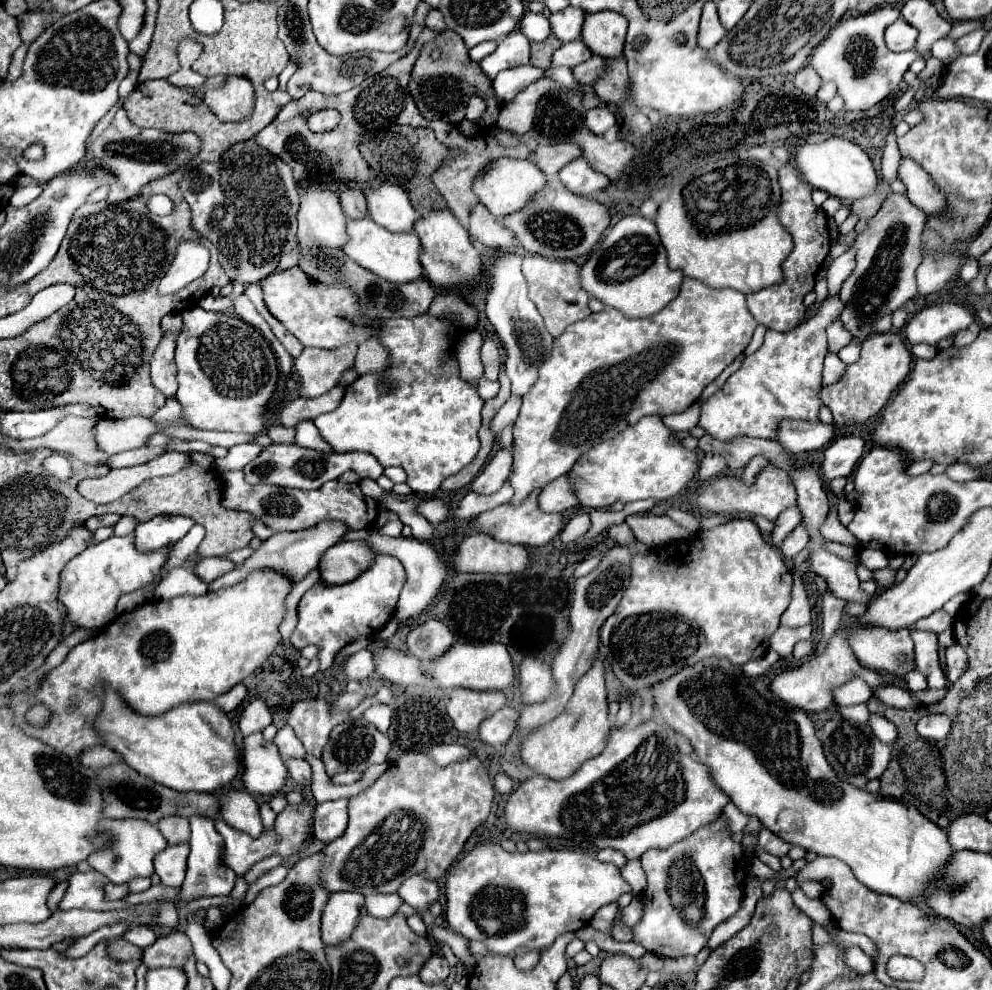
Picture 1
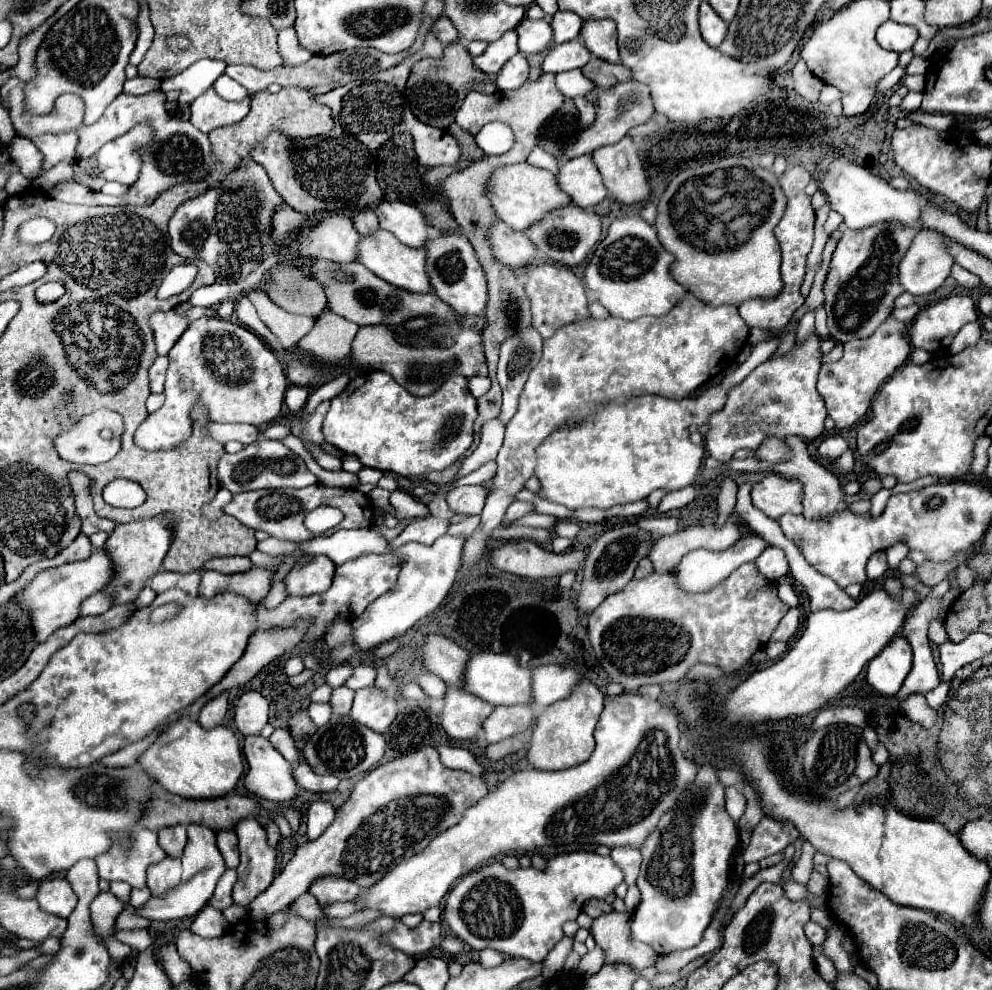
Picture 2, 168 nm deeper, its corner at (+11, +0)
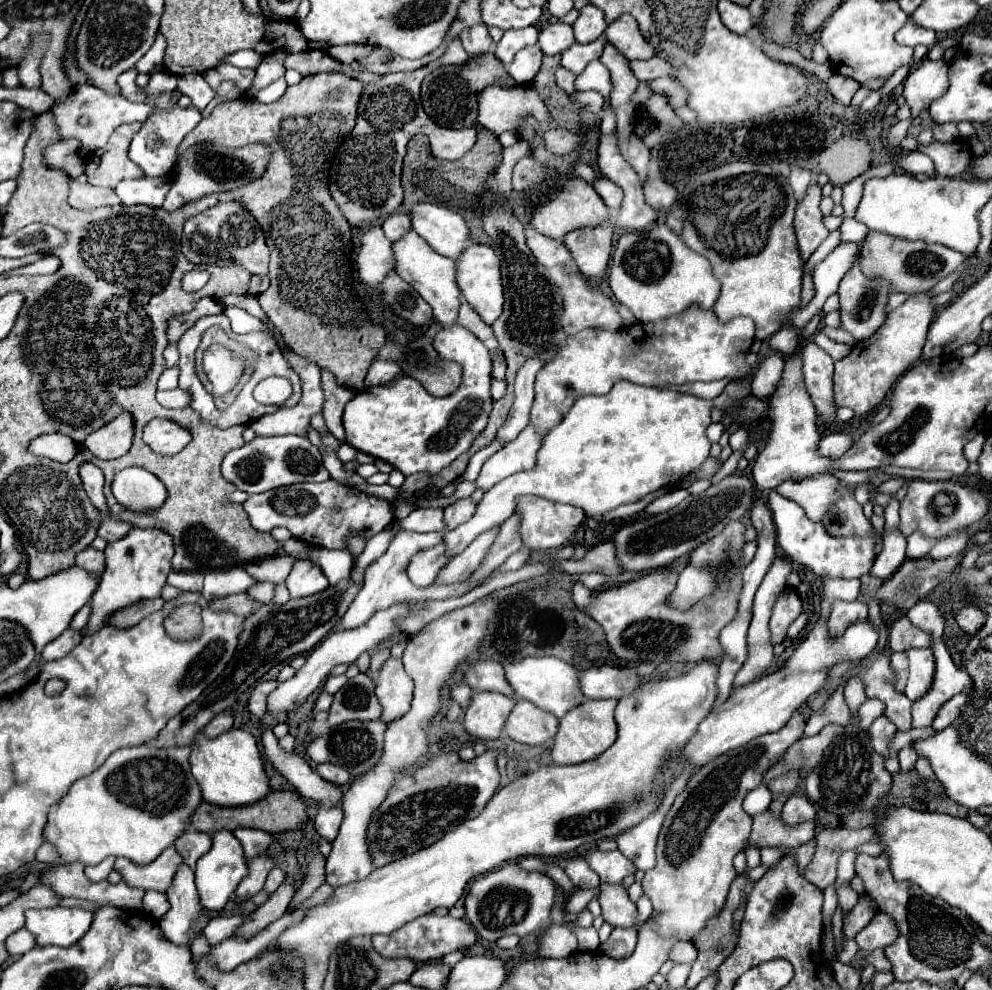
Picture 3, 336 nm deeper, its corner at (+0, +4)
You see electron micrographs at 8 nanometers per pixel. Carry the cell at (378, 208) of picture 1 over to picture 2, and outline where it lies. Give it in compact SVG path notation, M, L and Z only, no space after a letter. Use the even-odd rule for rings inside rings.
M381 202L375 208L379 216L381 228L395 234L403 244L411 248L425 248L425 244L431 240L433 230L427 224L427 218L423 212L405 202Z

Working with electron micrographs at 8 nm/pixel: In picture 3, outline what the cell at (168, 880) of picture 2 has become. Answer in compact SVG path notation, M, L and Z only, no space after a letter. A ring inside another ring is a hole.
M186 864L178 866L172 886L166 890L166 896L168 896L168 902L172 908L160 920L160 930L174 944L188 944L190 924L202 912L198 906L194 872L190 866L186 866Z

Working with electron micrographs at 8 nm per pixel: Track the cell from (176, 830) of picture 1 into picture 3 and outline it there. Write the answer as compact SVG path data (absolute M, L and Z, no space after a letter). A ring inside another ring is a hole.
M184 830L184 832L178 836L178 840L174 842L174 846L176 846L178 854L184 858L184 862L186 862L190 868L194 868L196 860L210 850L212 840L210 840L210 836L204 834L204 832Z

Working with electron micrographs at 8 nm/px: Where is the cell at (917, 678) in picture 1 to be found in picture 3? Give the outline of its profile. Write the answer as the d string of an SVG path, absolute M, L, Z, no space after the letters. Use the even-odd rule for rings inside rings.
M958 694L958 696L950 698L948 702L944 702L942 708L938 710L934 722L932 722L932 728L938 732L938 730L944 730L946 726L950 726L956 720L956 716L960 714L964 702L966 702L966 696L964 694Z

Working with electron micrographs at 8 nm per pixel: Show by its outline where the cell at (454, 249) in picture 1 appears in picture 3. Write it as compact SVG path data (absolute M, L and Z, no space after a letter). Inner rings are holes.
M470 244L460 254L456 260L456 284L466 302L484 318L486 324L492 324L502 314L504 288L500 280L500 260L488 244Z

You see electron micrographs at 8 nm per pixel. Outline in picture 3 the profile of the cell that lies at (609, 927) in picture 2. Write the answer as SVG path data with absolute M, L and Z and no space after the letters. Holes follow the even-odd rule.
M622 884L618 886L600 886L600 906L602 906L602 918L614 928L634 928L638 924L638 910L636 904L628 900L626 890Z

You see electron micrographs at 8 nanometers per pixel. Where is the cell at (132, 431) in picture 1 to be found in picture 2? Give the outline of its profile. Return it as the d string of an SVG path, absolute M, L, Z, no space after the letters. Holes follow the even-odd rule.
M203 316L191 322L169 350L167 400L135 430L135 444L143 450L171 450L183 444L191 434L189 412L197 398L205 400L211 422L245 422L253 426L269 422L281 414L283 396L291 412L297 413L305 405L308 391L301 386L287 386L283 366L257 334L229 320Z

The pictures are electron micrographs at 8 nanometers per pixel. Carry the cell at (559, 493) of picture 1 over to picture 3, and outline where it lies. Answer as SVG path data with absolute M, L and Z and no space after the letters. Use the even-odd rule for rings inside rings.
M514 514L510 516L502 526L500 526L500 534L494 540L494 546L488 550L488 556L484 558L482 566L474 572L474 576L470 580L480 580L492 574L492 570L496 570L502 562L506 562L506 558L514 552L518 552L522 548L522 538L520 538L520 516Z

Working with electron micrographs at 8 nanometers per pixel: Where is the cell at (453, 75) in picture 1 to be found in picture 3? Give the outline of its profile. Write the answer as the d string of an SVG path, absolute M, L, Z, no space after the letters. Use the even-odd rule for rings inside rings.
M484 52L478 56L470 56L466 64L460 66L440 66L430 72L422 82L422 106L426 114L444 128L466 128L476 124L476 96L482 88L498 84L498 86L514 86L516 82L510 78L506 68L498 62L492 52Z

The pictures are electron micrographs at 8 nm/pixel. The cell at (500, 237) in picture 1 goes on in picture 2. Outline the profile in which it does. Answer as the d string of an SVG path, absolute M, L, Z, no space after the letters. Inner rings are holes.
M505 222L491 228L491 246L495 258L511 268L525 268L537 260L537 248L527 234L511 230Z

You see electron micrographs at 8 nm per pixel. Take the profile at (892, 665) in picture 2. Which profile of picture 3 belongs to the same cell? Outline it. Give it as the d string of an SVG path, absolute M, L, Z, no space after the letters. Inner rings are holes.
M912 648L906 654L910 662L910 674L904 694L914 700L926 692L926 686L930 686L930 678L934 674L934 656L930 648Z

